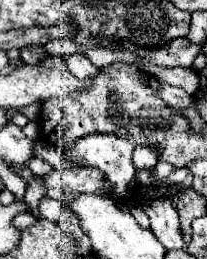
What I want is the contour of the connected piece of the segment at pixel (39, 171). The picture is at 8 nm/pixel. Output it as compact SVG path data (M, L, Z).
M33 157L31 161L27 161L27 169L31 169L33 175L47 175L51 171L51 165L41 161L41 159L37 159L37 157Z

